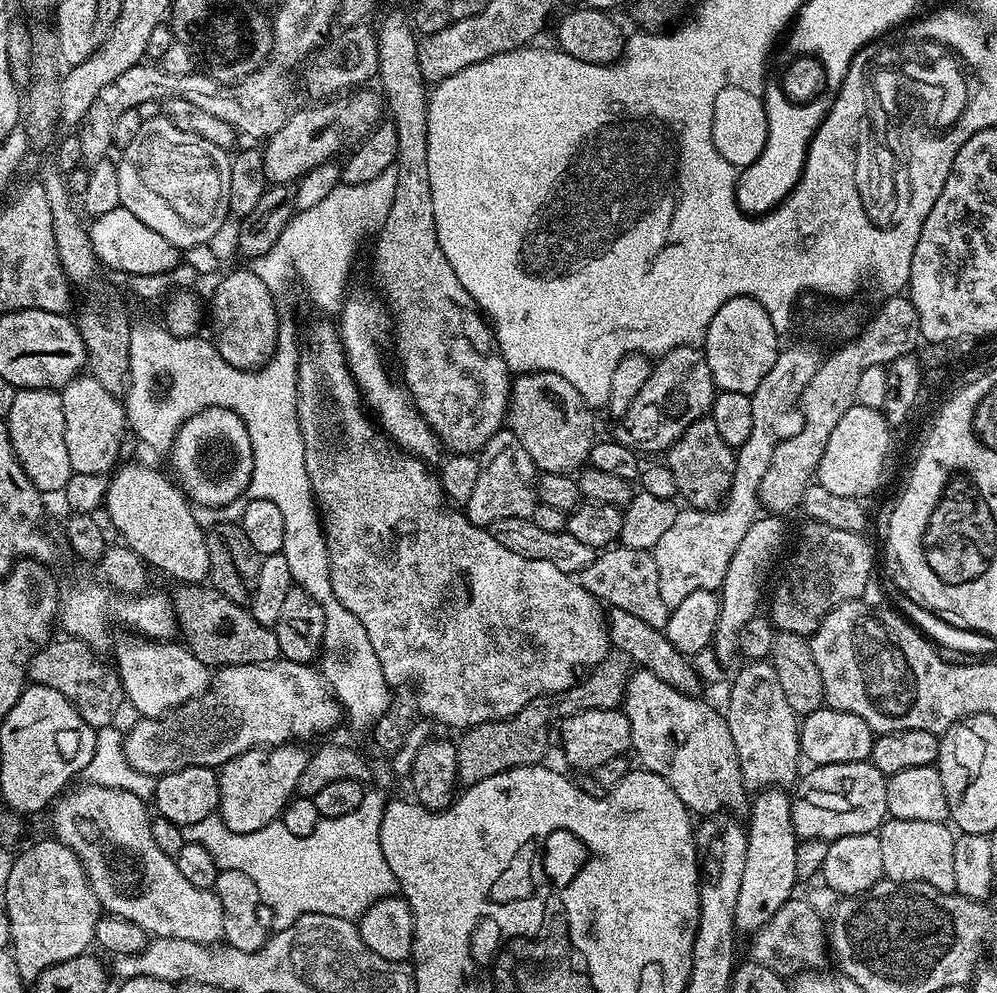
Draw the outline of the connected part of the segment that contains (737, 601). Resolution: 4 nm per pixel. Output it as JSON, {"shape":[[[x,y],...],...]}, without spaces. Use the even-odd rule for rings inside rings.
{"shape":[[[764,514],[753,522],[750,530],[746,530],[742,537],[742,542],[738,542],[738,550],[734,550],[734,558],[730,558],[730,566],[726,570],[724,585],[718,589],[720,613],[716,638],[710,647],[716,651],[716,659],[725,666],[731,665],[732,659],[737,659],[740,650],[738,638],[742,634],[742,626],[746,626],[746,622],[750,622],[750,618],[757,615],[759,608],[756,607],[760,604],[760,595],[763,592],[765,595],[766,585],[769,583],[768,571],[771,570],[776,555],[785,551],[784,524],[780,520],[783,519],[779,515]]]}

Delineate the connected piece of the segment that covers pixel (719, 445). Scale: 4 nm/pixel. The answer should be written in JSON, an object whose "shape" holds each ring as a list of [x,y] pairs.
{"shape":[[[711,415],[702,417],[698,422],[694,422],[688,429],[666,449],[666,465],[677,483],[677,490],[681,497],[684,496],[684,504],[694,507],[709,508],[717,507],[728,494],[728,487],[734,478],[734,466],[736,465],[736,452],[718,435],[718,426],[714,426]]]}

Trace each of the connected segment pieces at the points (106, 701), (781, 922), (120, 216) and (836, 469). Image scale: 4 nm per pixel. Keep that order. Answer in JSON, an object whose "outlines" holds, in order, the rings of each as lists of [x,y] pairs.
{"outlines":[[[[71,638],[53,639],[45,648],[40,648],[30,658],[26,669],[26,676],[31,683],[45,684],[54,690],[58,690],[58,694],[62,694],[62,698],[66,698],[78,710],[78,714],[82,714],[82,718],[86,718],[86,722],[94,729],[111,728],[119,710],[120,704],[125,703],[124,687],[120,681],[120,673],[116,671],[111,663],[103,664],[101,657],[93,652],[88,644],[83,644],[81,640]]],[[[793,896],[782,904],[762,929],[753,933],[750,946],[751,959],[783,976],[797,972],[821,969],[828,959],[827,929],[815,908],[808,902]]],[[[123,206],[110,210],[110,214],[95,217],[91,223],[87,225],[89,240],[94,254],[105,269],[113,268],[116,272],[124,272],[125,277],[130,277],[138,274],[171,272],[181,263],[181,249],[166,242],[162,234],[157,234],[142,222],[138,222],[138,218],[134,218],[134,214],[130,214],[130,210],[126,210]]],[[[853,404],[846,414],[842,414],[838,426],[834,426],[815,479],[826,486],[830,494],[842,494],[842,498],[865,498],[870,495],[884,476],[884,463],[892,448],[891,431],[893,429],[881,409]]]]}

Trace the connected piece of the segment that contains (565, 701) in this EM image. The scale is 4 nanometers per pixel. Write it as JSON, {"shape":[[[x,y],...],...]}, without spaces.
{"shape":[[[609,651],[608,657],[587,669],[576,683],[559,694],[540,696],[532,700],[518,714],[507,716],[505,720],[491,720],[485,724],[475,724],[459,733],[460,740],[455,741],[458,758],[457,781],[461,785],[477,784],[482,778],[502,774],[518,766],[539,764],[548,752],[548,727],[552,720],[563,722],[567,716],[573,716],[586,710],[610,710],[620,708],[624,702],[624,687],[632,675],[634,665],[624,652]]]}

